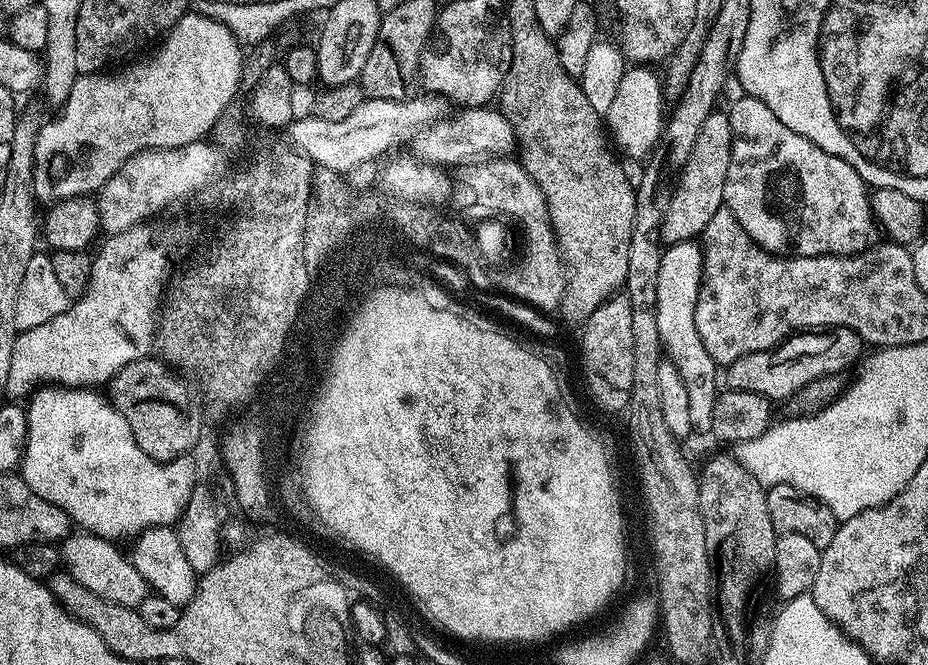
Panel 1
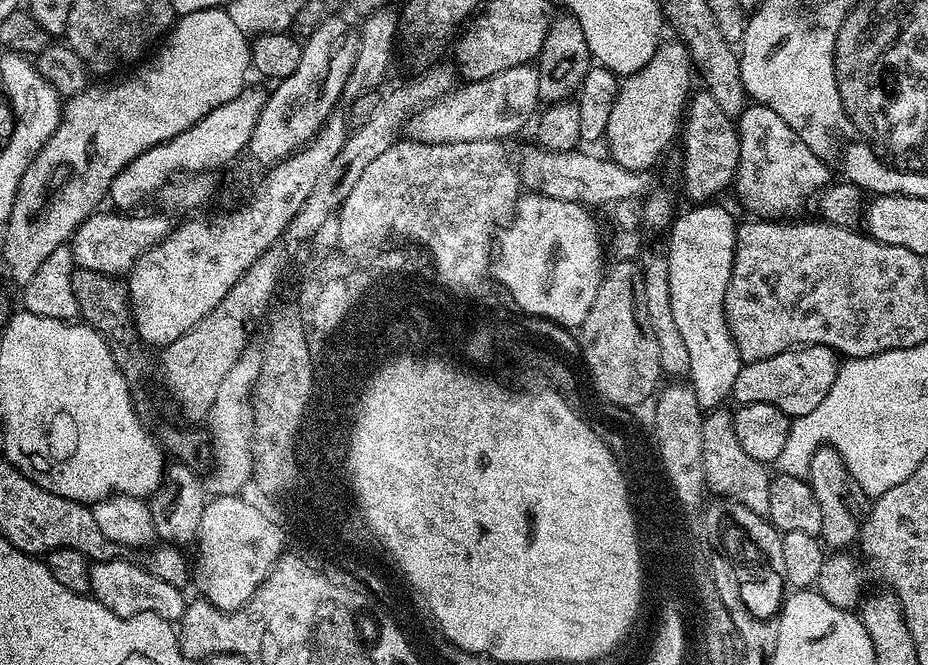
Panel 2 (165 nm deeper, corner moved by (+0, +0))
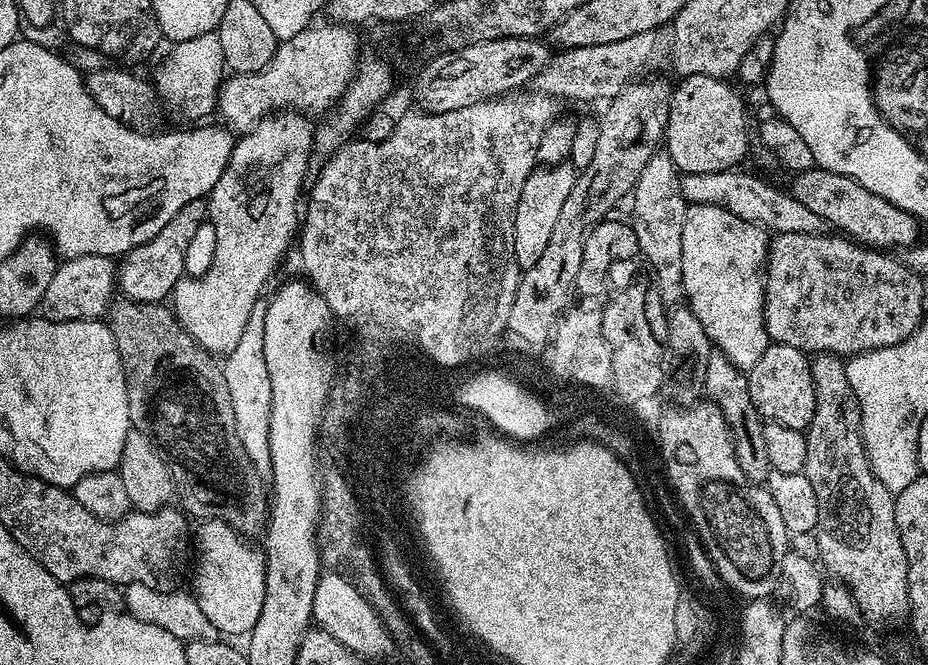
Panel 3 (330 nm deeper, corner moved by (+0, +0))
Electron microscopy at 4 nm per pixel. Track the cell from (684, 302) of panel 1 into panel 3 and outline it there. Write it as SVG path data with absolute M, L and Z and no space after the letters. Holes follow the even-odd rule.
M692 204L682 226L684 300L712 341L715 351L721 352L733 366L741 370L752 368L770 343L764 326L764 270L769 243L769 233L763 228L716 205Z

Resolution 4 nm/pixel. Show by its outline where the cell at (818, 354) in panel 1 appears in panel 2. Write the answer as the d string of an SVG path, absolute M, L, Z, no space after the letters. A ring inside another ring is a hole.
M810 344L794 348L790 352L779 352L770 358L749 360L741 363L738 378L734 378L731 399L737 405L766 402L778 406L790 418L805 416L826 398L838 371L838 356L826 346Z

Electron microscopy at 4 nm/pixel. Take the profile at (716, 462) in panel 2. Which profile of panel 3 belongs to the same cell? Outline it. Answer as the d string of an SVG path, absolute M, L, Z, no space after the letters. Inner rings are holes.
M713 350L708 356L704 371L704 396L724 415L724 421L732 436L731 455L737 458L737 469L753 482L764 482L768 479L770 454L766 454L764 424L756 412L754 402L750 402L750 386L747 375L736 368L721 352Z

